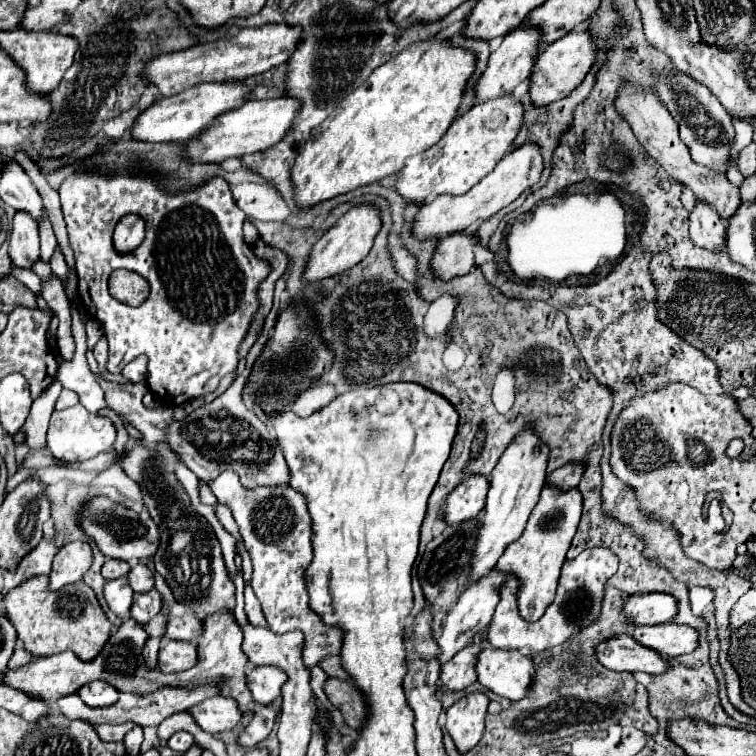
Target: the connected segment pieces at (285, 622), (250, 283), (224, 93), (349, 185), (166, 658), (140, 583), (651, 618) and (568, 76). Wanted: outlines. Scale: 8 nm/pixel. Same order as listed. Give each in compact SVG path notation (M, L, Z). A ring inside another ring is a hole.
M233 471L221 473L215 481L209 483L209 487L219 503L231 507L233 517L239 525L239 533L253 563L251 587L261 603L269 629L275 633L287 633L295 629L303 631L303 663L307 667L317 665L327 655L337 655L341 649L341 631L337 627L327 627L321 617L309 609L307 603L309 595L303 575L313 559L313 533L305 497L287 485L257 485L253 489L247 489L241 485L237 473Z
M95 171L71 173L59 189L61 209L67 223L67 233L77 261L79 301L103 325L109 343L107 371L121 373L121 369L135 357L145 353L149 357L149 389L167 405L183 405L191 399L207 395L217 389L219 381L237 367L237 349L243 341L251 317L259 307L257 285L269 275L267 261L257 259L241 235L241 223L247 215L235 205L231 187L215 177L203 187L171 195L163 189L159 179L149 175L101 175ZM135 213L145 221L145 241L139 249L121 255L113 249L113 229L119 217ZM115 269L139 273L149 283L149 297L139 307L129 307L107 295L107 281Z
M227 81L227 83L201 83L173 97L157 99L137 117L131 129L131 137L137 141L151 141L151 143L187 141L189 137L197 137L197 133L201 133L201 129L205 129L217 115L243 105L247 101L247 93L249 89L243 83Z
M419 41L407 47L401 55L393 57L371 73L365 85L355 89L341 101L317 129L309 135L291 169L293 201L299 209L315 207L337 195L355 191L357 187L377 183L403 169L405 159L433 147L453 123L453 117L463 99L465 83L475 69L475 55L465 49L449 47L447 41Z
M167 641L159 649L157 665L163 673L179 673L193 667L197 661L197 647L187 641Z
M133 563L127 579L129 579L129 587L137 593L145 593L145 591L151 591L155 587L153 573L147 569L145 563Z
M649 593L639 597L633 595L623 601L623 613L633 625L659 625L675 617L677 603L671 595L665 593Z
M589 29L569 33L561 39L557 39L555 43L551 43L547 49L543 49L537 55L537 61L533 65L533 73L529 75L531 103L535 107L545 107L545 105L551 105L553 101L563 99L569 91L573 91L585 79L587 71L591 69L591 65L595 61L595 53L597 53L597 47L593 43Z

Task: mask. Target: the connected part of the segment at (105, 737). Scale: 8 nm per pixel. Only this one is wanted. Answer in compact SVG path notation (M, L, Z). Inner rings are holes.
M123 723L123 725L93 725L95 733L99 735L101 741L123 741L125 733L133 729L135 723Z

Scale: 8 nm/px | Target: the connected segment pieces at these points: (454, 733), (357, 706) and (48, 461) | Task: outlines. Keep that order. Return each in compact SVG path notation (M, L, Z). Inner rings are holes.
M471 693L457 701L447 711L447 733L451 735L459 753L467 753L473 749L485 729L485 715L487 715L489 699L481 693Z
M329 677L325 681L323 691L329 697L329 701L341 711L345 723L351 729L359 731L365 721L365 701L363 701L361 691L355 685L335 679L335 677Z
M47 447L43 451L31 451L31 455L23 463L23 467L45 467L45 465L57 465L57 459L53 459Z

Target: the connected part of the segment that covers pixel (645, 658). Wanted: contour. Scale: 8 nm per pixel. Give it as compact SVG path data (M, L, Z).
M613 635L595 647L597 661L611 671L643 671L643 673L663 673L667 669L667 659L663 659L653 649L645 649L631 635Z

